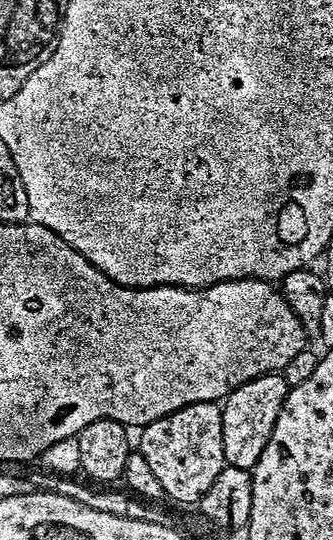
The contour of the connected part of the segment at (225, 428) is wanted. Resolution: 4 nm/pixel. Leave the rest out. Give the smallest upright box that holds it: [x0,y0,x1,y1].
[222,373,287,471]

